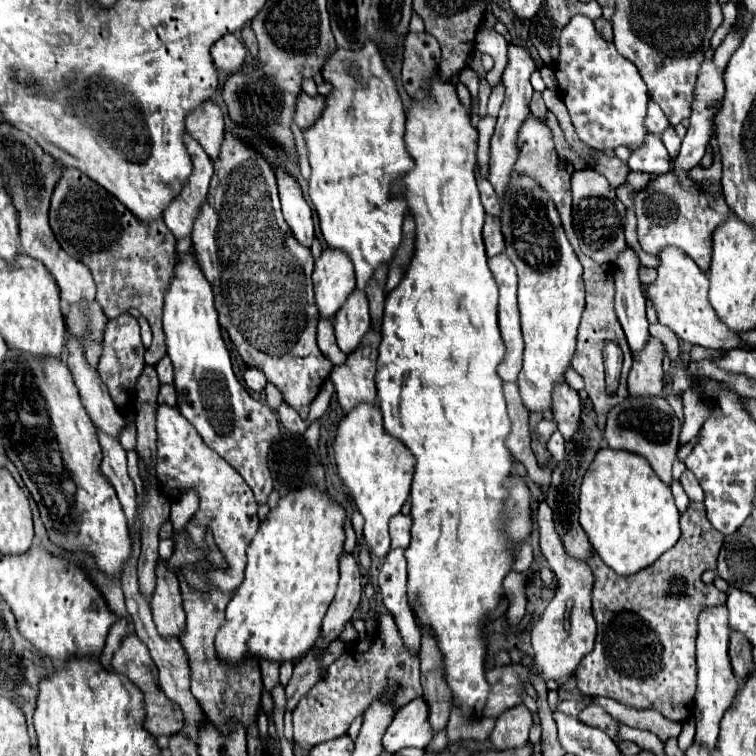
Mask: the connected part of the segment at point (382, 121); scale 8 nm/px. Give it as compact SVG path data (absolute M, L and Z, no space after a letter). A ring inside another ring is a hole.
M370 40L360 50L336 48L322 66L322 76L332 84L332 92L326 96L326 106L322 108L320 118L306 130L302 130L308 162L310 162L310 180L308 194L318 214L320 230L330 248L344 250L356 270L358 288L366 288L366 282L372 278L372 272L382 264L390 262L400 238L402 238L402 220L408 210L402 198L390 198L392 184L402 178L412 166L412 158L404 146L404 106L396 90L394 78L388 72L378 46Z

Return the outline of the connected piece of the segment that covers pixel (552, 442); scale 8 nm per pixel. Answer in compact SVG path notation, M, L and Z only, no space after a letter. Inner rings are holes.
M558 430L550 436L546 448L548 448L548 452L552 454L554 460L558 460L558 462L562 460L562 456L564 456L564 438L562 438L562 434Z

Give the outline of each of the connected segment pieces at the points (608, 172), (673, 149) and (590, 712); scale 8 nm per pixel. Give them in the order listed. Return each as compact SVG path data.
M596 152L596 162L590 162L590 168L604 174L614 188L626 184L626 178L630 174L628 162L622 162L620 158L606 158L602 152Z
M668 126L668 128L664 130L662 142L664 142L664 146L666 146L670 158L674 160L674 158L678 156L678 148L680 148L680 138L678 138L678 134L674 132L674 126Z
M588 704L580 714L578 714L578 720L582 722L582 724L586 724L586 726L594 726L594 728L600 728L600 730L604 730L608 736L616 736L618 734L618 722L612 718L612 716L608 716L600 706L596 706L596 704Z

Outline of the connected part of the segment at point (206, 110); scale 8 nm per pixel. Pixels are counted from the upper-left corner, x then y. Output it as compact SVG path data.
M202 102L198 108L188 112L186 130L202 144L210 158L218 156L218 148L224 136L224 116L214 102Z

